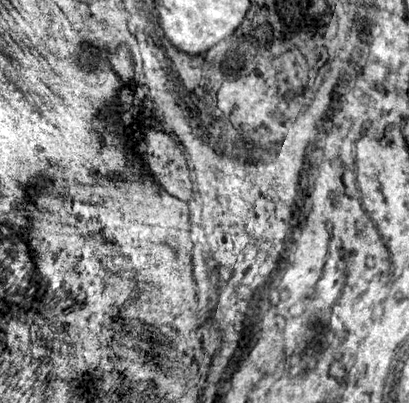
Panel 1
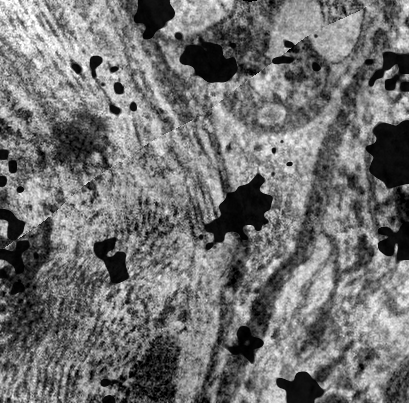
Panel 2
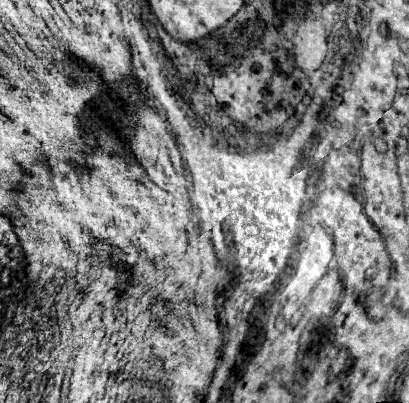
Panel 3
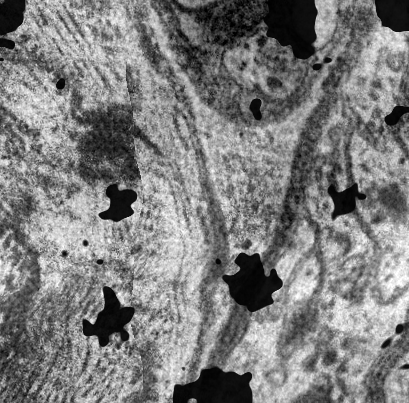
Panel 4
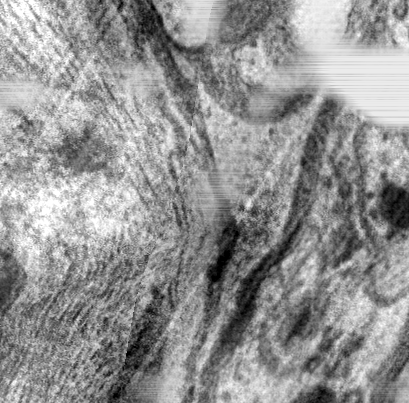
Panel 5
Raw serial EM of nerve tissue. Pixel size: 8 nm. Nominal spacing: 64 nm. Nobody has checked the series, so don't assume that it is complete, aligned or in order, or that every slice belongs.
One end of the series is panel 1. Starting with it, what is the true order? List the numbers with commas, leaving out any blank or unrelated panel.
1, 3, 4, 2, 5

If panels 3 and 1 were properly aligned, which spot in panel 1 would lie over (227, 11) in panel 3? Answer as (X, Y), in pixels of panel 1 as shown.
(233, 19)

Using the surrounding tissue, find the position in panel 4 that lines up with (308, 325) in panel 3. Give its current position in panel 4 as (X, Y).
(295, 313)

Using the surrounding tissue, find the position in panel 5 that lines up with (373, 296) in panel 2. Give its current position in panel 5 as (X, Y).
(361, 287)

